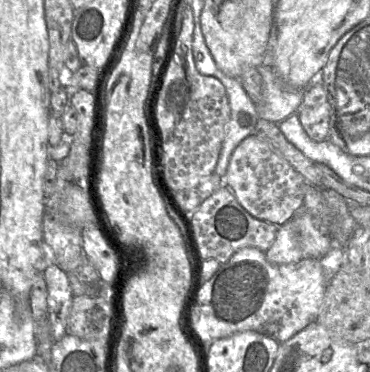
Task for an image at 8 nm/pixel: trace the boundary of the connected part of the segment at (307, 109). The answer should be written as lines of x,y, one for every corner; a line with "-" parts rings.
322,83
305,89
296,114
310,139
316,142
328,140
330,106

